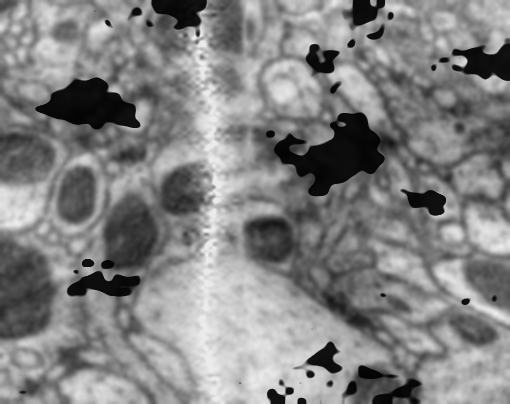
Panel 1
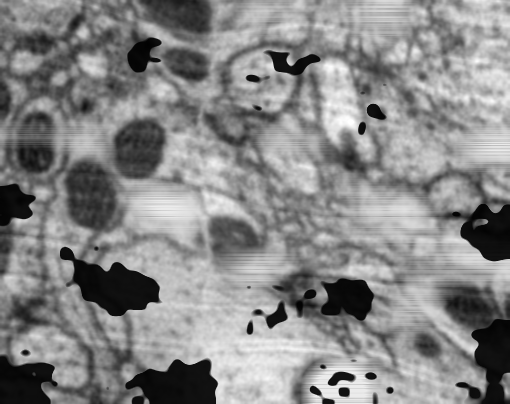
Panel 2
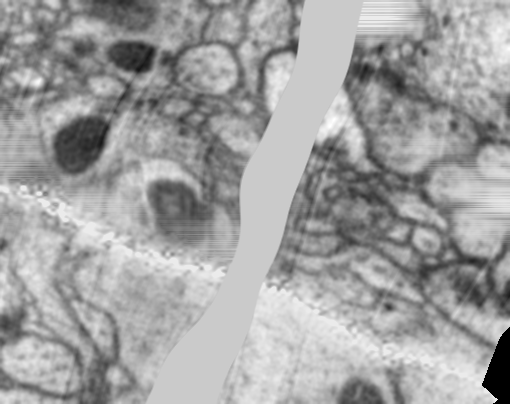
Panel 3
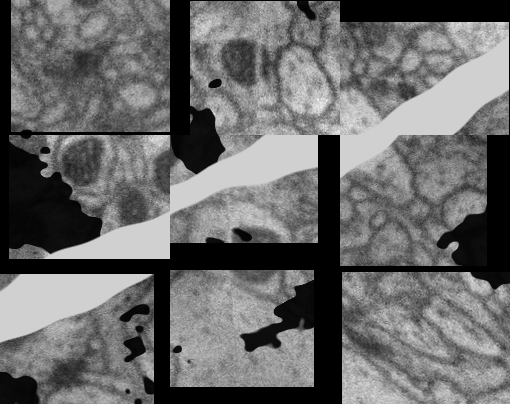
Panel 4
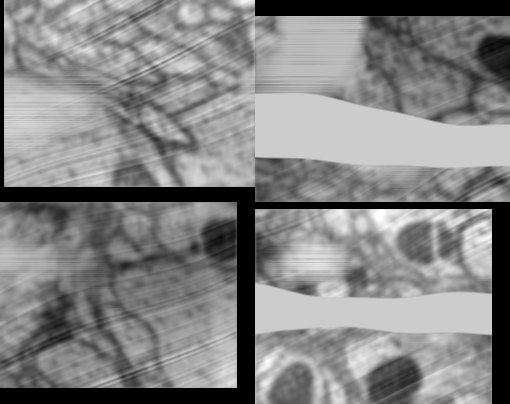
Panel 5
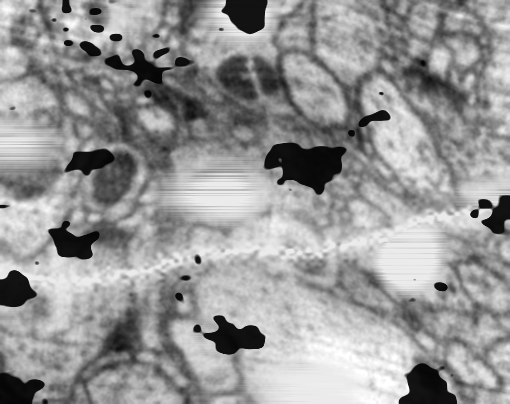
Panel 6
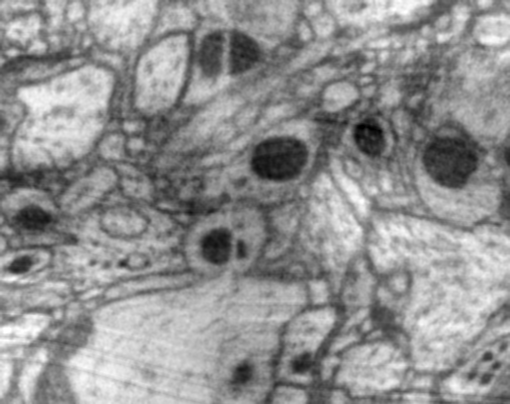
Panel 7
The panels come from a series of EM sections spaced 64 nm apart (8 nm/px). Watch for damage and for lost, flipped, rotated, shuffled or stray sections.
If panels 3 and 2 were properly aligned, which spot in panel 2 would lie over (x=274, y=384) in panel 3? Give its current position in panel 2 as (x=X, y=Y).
(x=230, y=369)

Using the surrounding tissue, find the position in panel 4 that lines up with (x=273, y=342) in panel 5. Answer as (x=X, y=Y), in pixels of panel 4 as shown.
(x=80, y=113)

